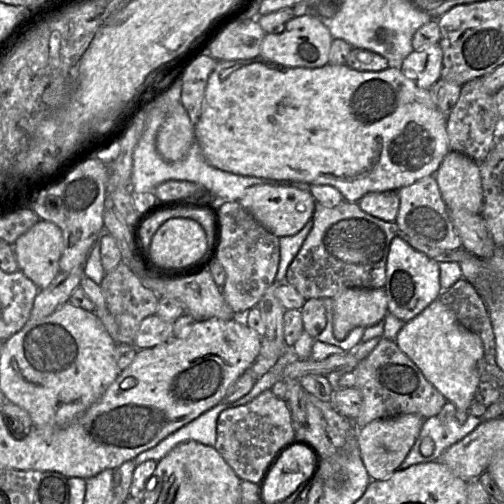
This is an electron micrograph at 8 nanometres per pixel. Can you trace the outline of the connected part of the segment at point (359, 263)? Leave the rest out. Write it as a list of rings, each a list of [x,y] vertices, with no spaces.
[[[343,201],[335,207],[316,202],[313,227],[301,249],[288,267],[286,282],[306,299],[333,298],[348,288],[379,289],[386,281],[386,268],[390,246],[400,230],[395,221],[387,222],[364,212],[358,203]]]

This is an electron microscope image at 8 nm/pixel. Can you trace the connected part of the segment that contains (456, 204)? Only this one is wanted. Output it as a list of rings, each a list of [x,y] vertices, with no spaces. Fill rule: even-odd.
[[[450,150],[436,171],[435,178],[449,211],[481,213],[483,189],[480,164],[461,152]]]

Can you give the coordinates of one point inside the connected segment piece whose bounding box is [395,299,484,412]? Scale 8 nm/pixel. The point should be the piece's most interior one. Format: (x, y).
(448, 354)

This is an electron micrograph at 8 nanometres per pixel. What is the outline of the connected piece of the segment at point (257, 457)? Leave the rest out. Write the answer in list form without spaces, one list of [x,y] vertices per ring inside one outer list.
[[[271,389],[263,391],[245,405],[224,410],[218,417],[216,431],[217,438],[214,448],[241,481],[252,483],[259,482],[264,469],[282,447],[297,439],[287,402],[276,397]]]

